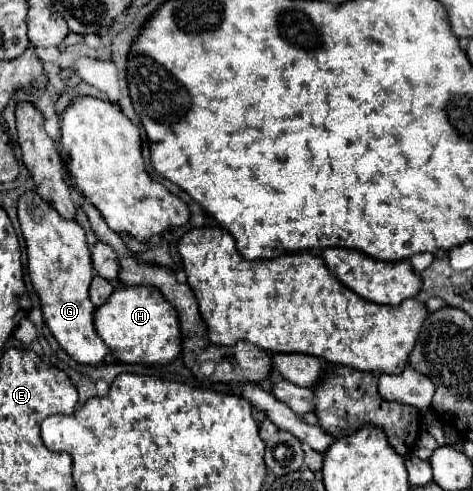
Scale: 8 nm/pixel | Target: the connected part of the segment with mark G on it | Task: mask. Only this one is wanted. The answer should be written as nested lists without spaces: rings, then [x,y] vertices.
[[[27,191],[19,197],[17,215],[27,243],[29,277],[41,301],[45,325],[51,329],[53,337],[67,351],[67,355],[77,363],[103,363],[109,349],[93,329],[95,305],[89,301],[87,293],[93,279],[93,269],[83,227],[77,221],[61,219],[59,213],[49,203],[41,201],[35,191]]]

